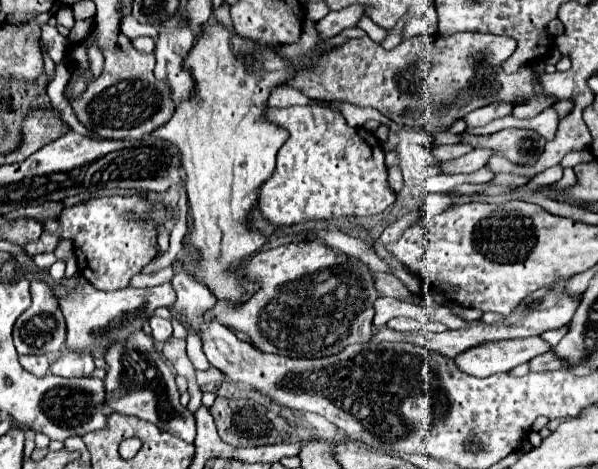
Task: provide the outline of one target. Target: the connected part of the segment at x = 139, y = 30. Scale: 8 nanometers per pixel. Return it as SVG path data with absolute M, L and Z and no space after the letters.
M133 16L123 18L121 30L123 30L123 34L127 34L127 38L131 38L131 40L135 40L135 38L139 38L139 36L151 36L151 38L157 38L157 28L155 28L155 26L139 24Z

